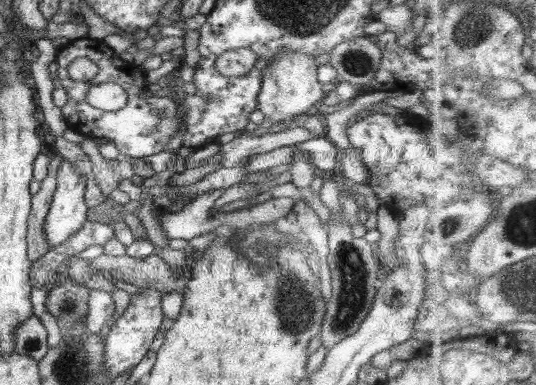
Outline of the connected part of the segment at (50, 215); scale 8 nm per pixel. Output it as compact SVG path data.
M64 160L58 169L57 186L52 202L47 212L43 227L48 247L57 247L71 239L87 221L87 205L84 200L86 191L86 180L82 177L68 161Z

